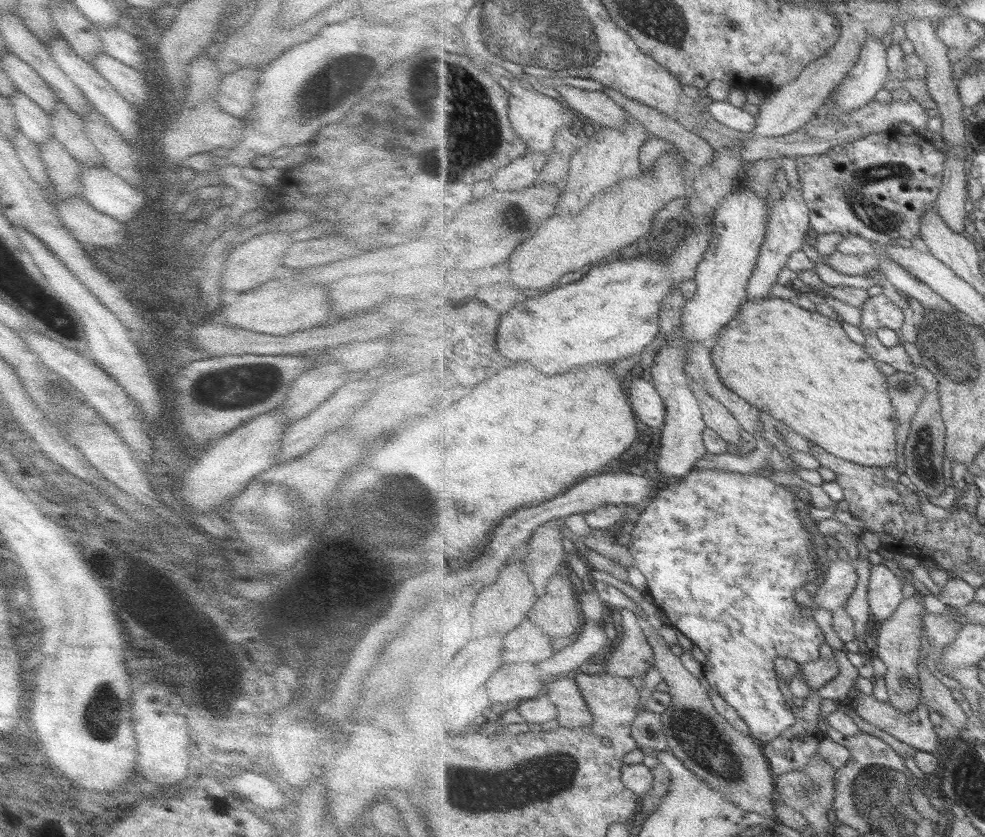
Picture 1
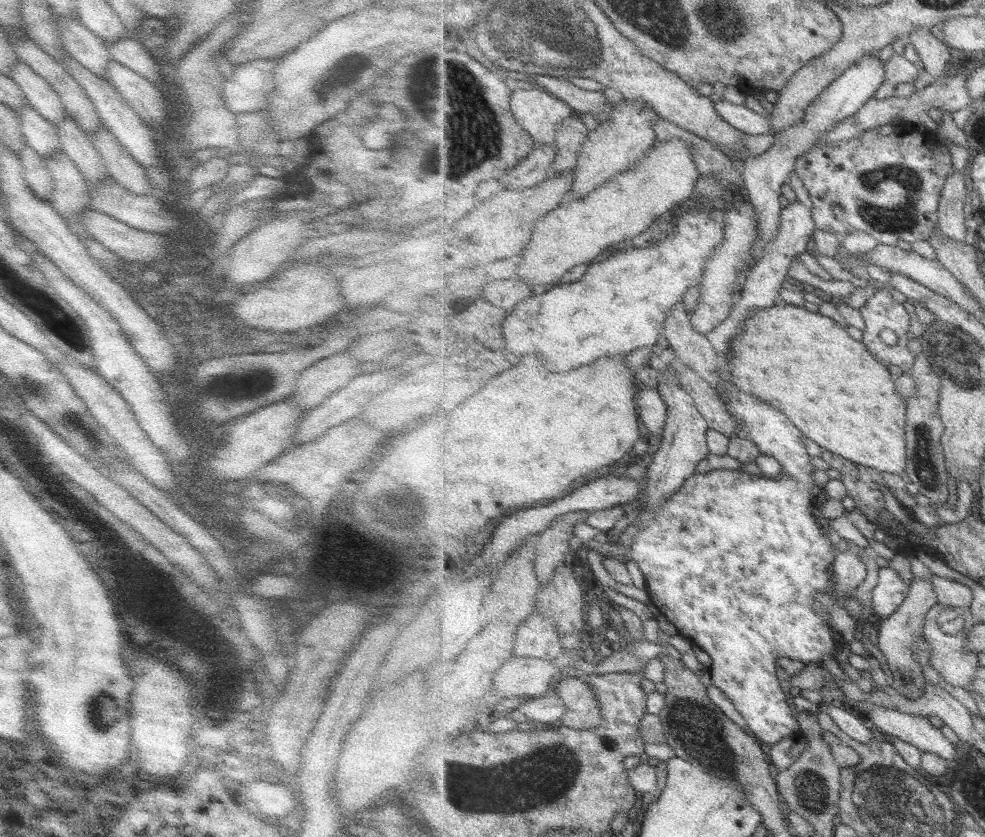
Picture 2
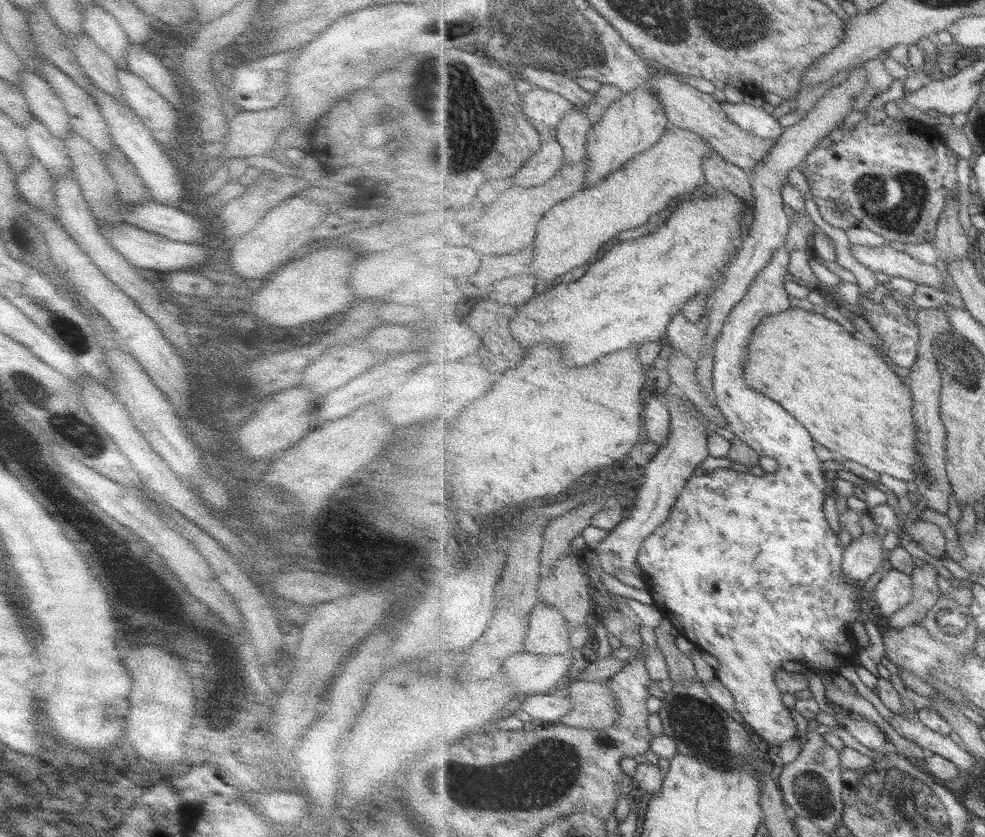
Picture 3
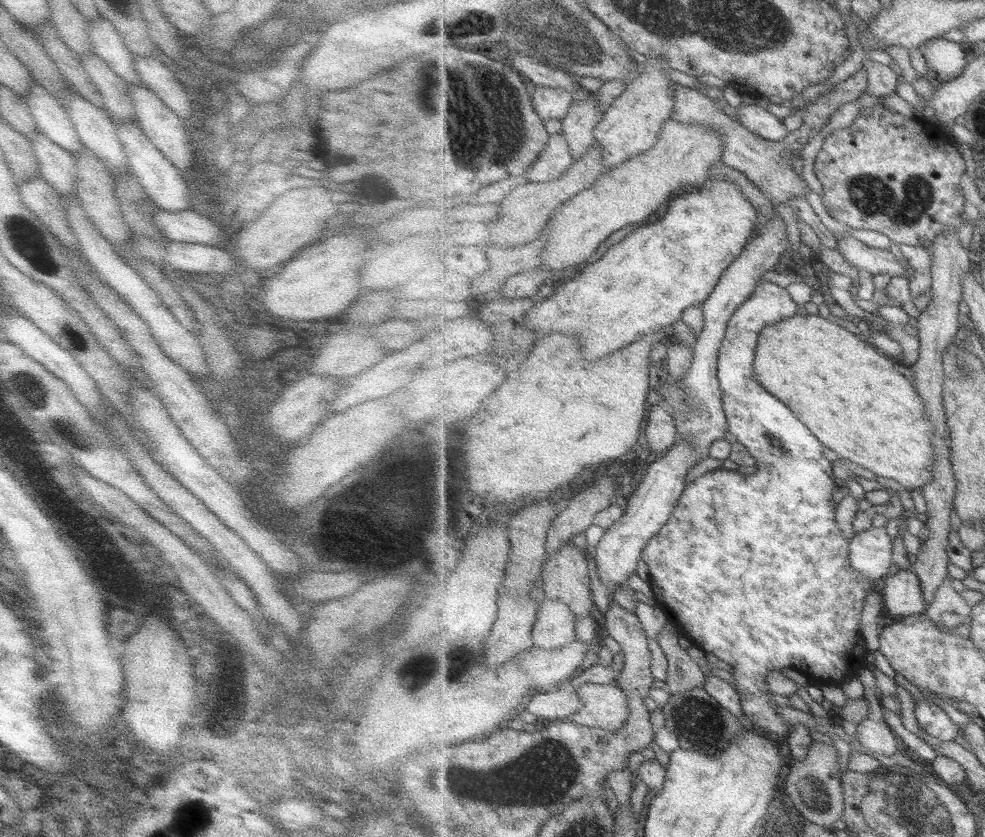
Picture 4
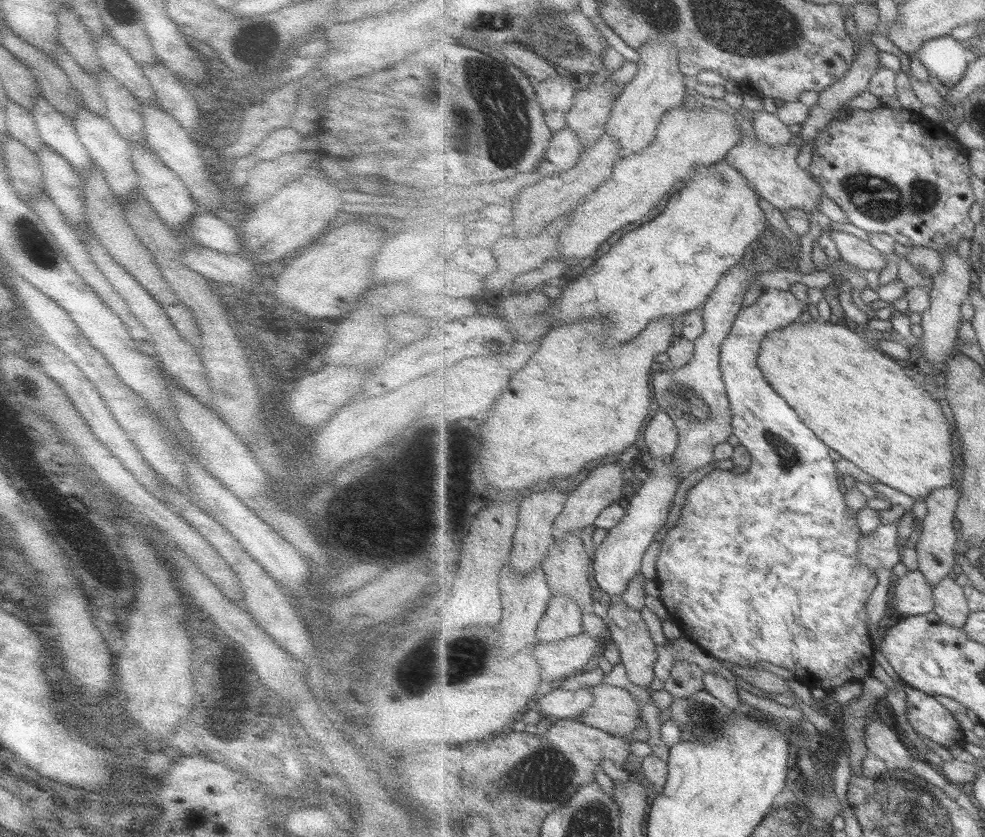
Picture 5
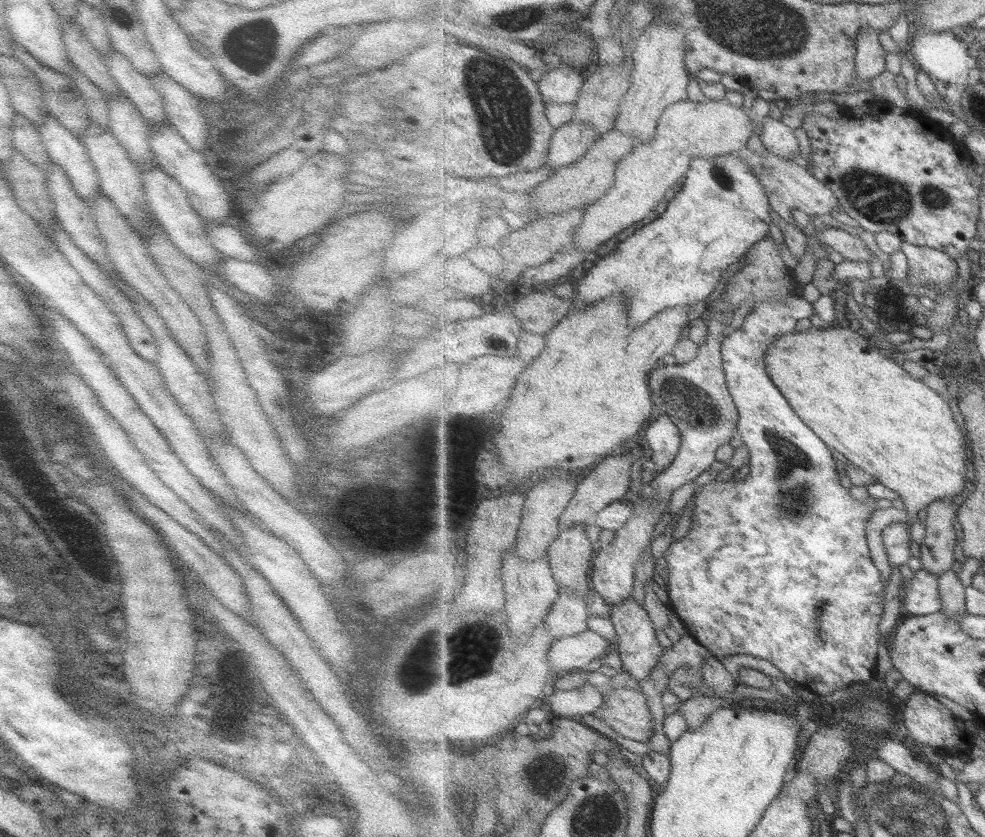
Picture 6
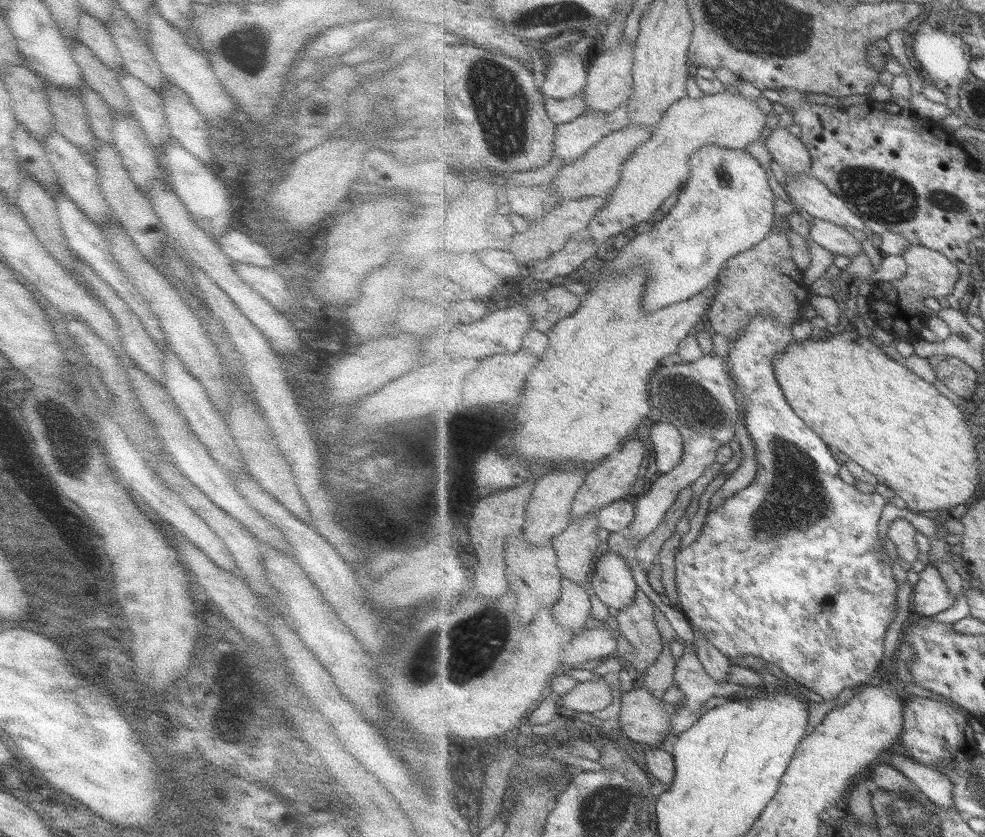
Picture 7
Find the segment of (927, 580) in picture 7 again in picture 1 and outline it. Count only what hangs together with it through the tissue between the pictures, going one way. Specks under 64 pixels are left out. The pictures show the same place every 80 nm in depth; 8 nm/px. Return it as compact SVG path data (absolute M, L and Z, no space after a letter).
M872 565L868 584L870 613L881 620L890 619L906 598L903 596L904 581L885 565Z

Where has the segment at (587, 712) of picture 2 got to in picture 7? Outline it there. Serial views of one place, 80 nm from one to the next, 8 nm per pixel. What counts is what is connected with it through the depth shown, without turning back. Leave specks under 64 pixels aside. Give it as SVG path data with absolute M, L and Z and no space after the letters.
M633 688L621 693L621 707L616 718L618 729L634 743L659 747L666 739L674 738L672 718L678 708L656 699L645 688Z

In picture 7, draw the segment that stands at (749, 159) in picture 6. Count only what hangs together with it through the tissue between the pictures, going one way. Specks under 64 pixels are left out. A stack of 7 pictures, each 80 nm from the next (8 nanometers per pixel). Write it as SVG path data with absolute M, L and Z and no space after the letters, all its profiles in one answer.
M810 174L789 176L786 184L785 192L789 194L790 202L795 202L813 219L831 221L833 224L860 231L867 227L865 220L847 206L846 200Z

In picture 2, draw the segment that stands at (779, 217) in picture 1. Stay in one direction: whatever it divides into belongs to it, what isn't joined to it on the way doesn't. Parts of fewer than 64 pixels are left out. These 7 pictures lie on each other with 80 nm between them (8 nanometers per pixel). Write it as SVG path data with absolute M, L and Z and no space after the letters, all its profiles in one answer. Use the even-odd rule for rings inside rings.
M797 200L784 207L781 220L776 237L765 246L756 248L755 265L748 272L734 310L715 331L706 335L715 345L720 358L720 397L738 422L737 432L751 439L763 455L776 459L782 466L782 472L790 478L769 480L763 475L748 475L726 469L695 474L662 508L644 511L638 516L638 533L629 556L644 575L645 590L651 603L663 618L669 619L679 632L708 654L712 660L709 666L711 682L727 693L736 709L745 717L749 734L769 746L777 746L780 741L791 736L791 732L801 730L800 722L789 705L790 700L779 684L777 660L790 658L805 665L821 663L823 654L833 657L848 642L835 630L830 620L833 607L841 606L833 604L831 599L833 567L838 554L835 554L835 546L815 516L824 498L822 494L811 494L817 488L813 480L816 469L805 448L805 436L778 408L740 391L731 374L730 344L744 331L746 322L756 312L776 304L786 304L779 290L784 288L787 270L793 258L807 250L807 244L817 230L812 210ZM817 593L825 593L823 596L829 598L831 604L821 604L821 594ZM817 605L826 612L826 618L815 610Z

